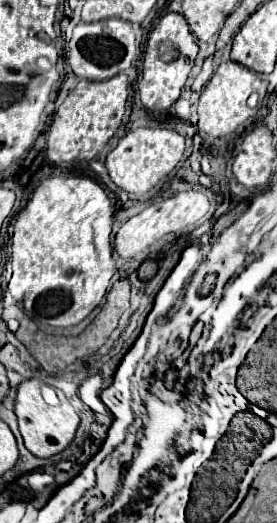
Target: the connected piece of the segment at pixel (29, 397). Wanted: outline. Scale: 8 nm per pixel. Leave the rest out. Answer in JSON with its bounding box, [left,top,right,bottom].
[16,378,80,458]

